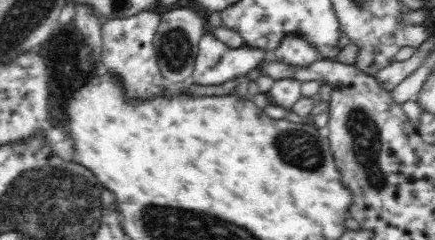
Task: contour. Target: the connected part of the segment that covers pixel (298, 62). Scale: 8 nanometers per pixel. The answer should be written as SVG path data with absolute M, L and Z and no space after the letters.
M288 36L282 40L277 50L268 54L268 58L294 67L309 67L320 59L320 53L313 44L303 40L303 36Z

